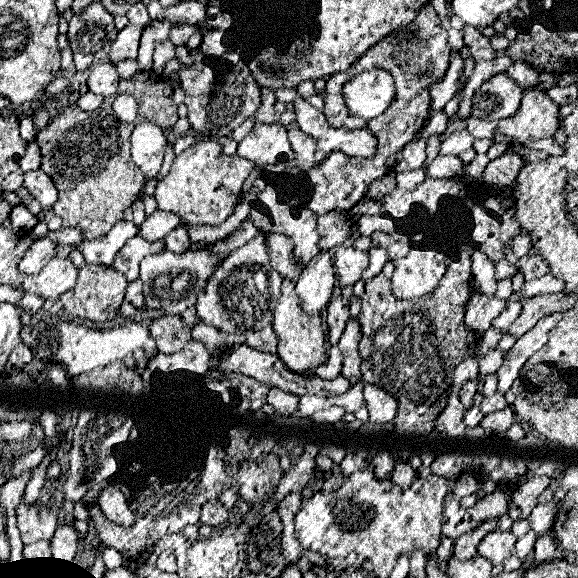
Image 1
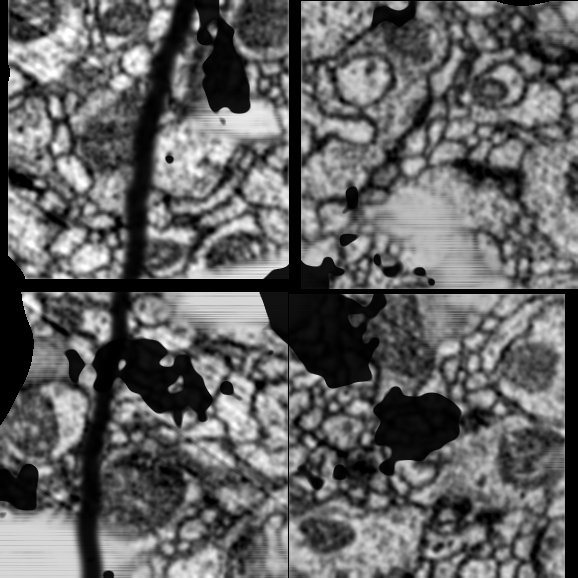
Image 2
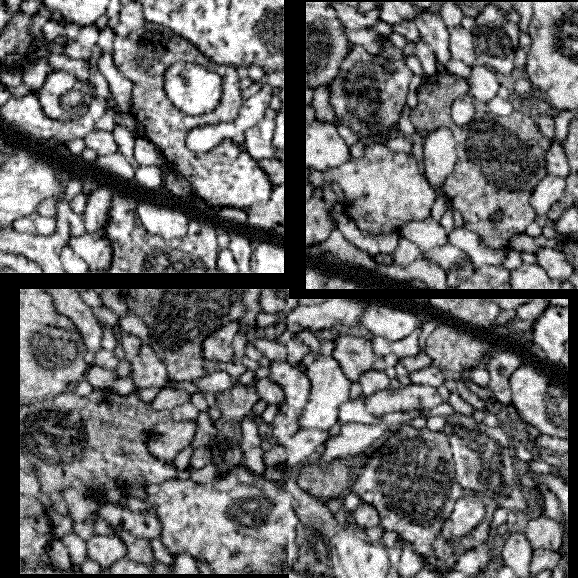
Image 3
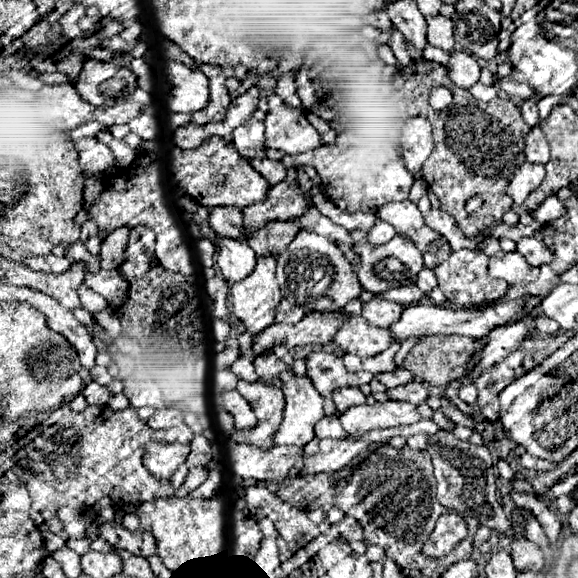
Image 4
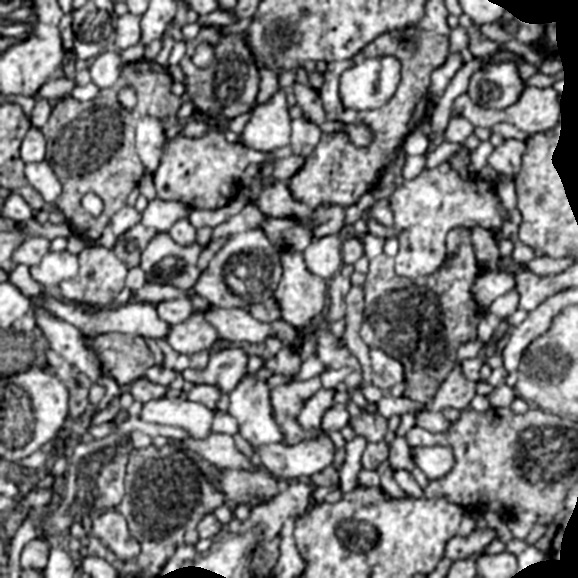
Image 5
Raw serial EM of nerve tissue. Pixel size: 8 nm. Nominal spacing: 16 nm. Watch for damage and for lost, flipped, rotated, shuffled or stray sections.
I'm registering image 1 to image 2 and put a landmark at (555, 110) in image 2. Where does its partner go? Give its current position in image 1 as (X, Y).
(550, 123)

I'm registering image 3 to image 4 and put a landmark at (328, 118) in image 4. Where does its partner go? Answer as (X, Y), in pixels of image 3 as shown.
(358, 130)

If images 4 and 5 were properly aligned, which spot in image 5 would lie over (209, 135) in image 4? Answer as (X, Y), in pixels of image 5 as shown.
(341, 132)

